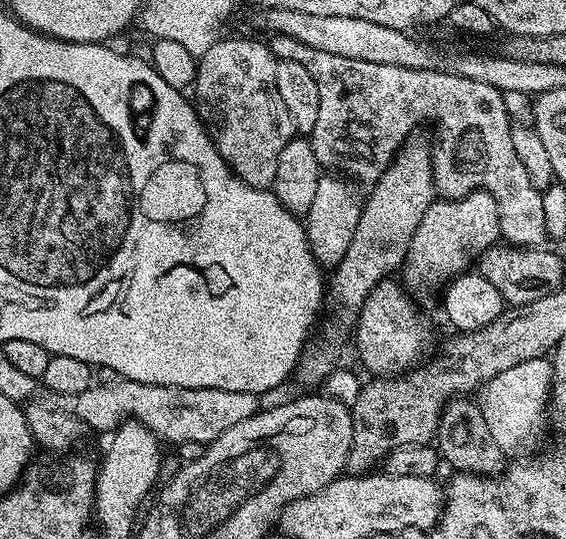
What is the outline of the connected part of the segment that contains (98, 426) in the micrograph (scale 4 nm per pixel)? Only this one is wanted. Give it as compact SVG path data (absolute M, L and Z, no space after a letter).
M117 380L109 386L90 385L77 395L52 394L50 401L62 412L70 412L82 420L89 431L115 431L116 427L129 420L140 422L161 443L212 442L226 428L234 428L242 420L250 420L260 409L259 397L250 392L230 392L222 388L182 388L162 384L142 384Z

